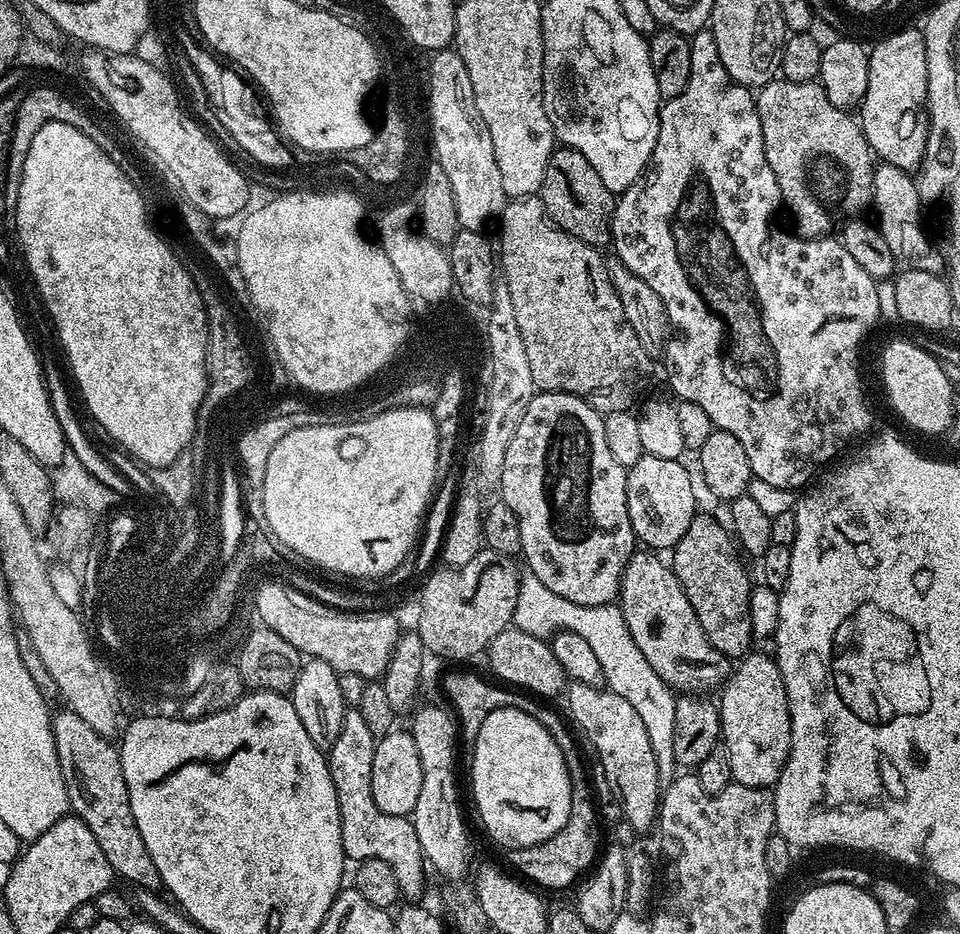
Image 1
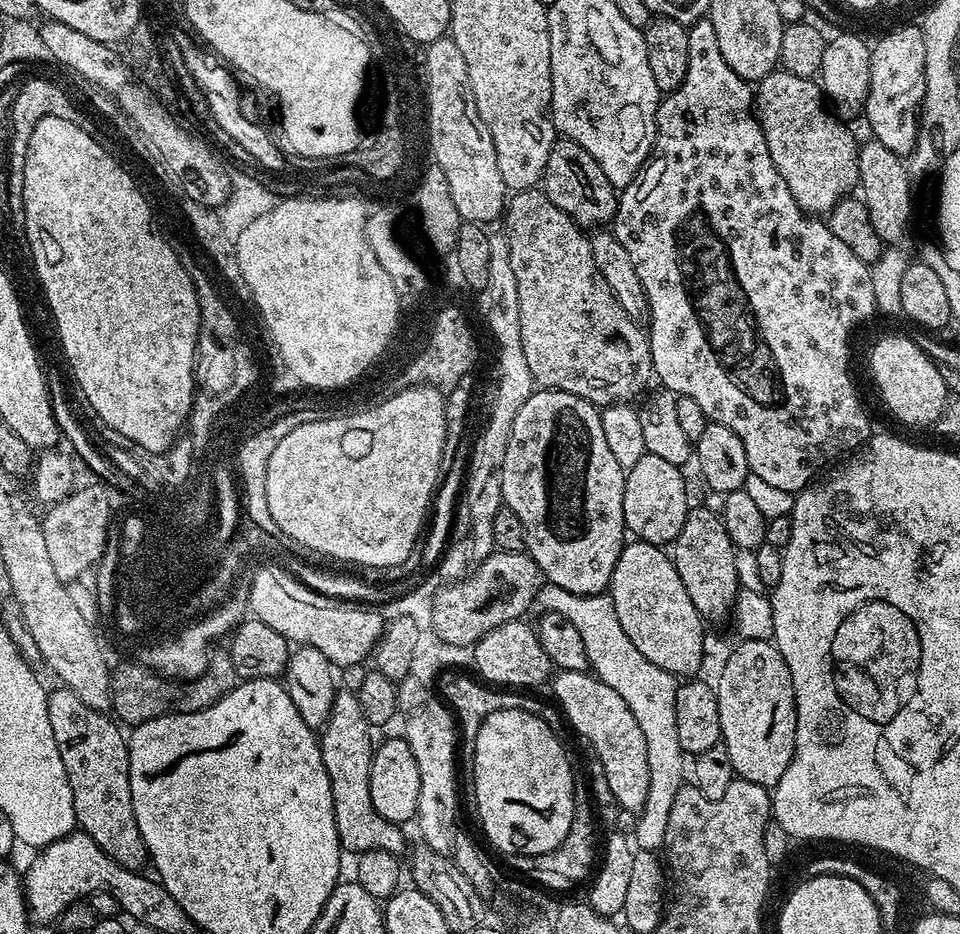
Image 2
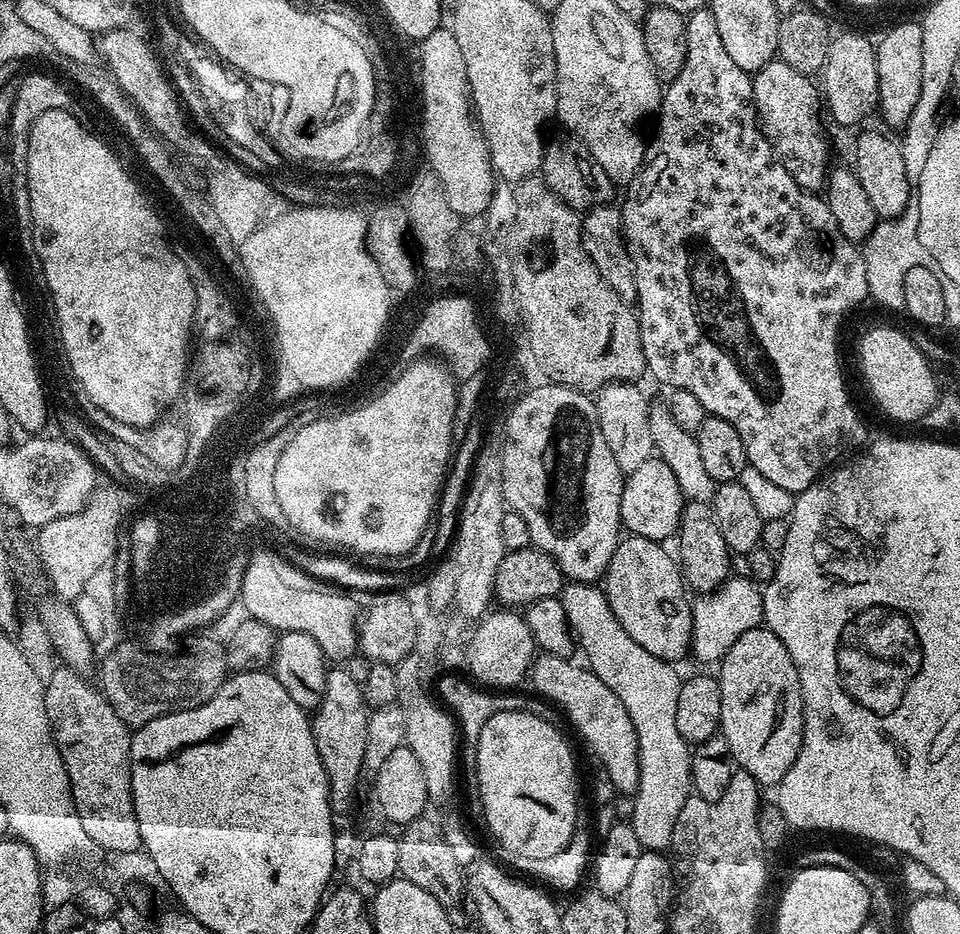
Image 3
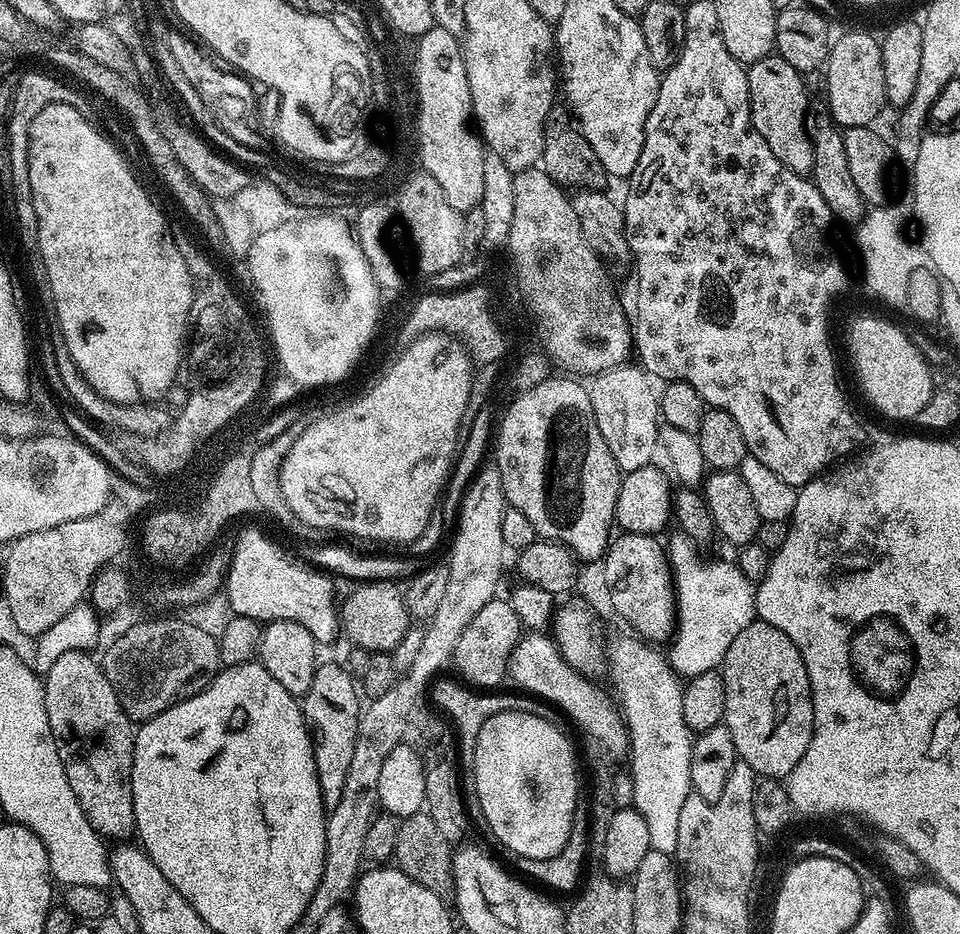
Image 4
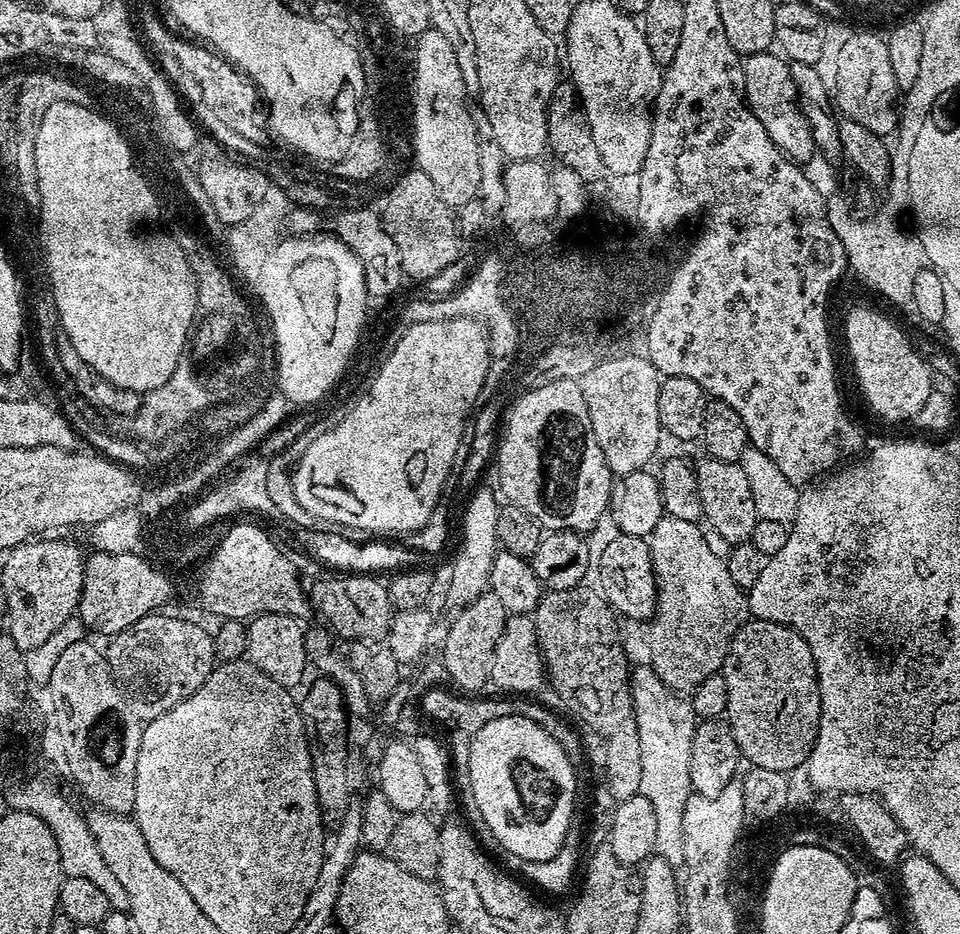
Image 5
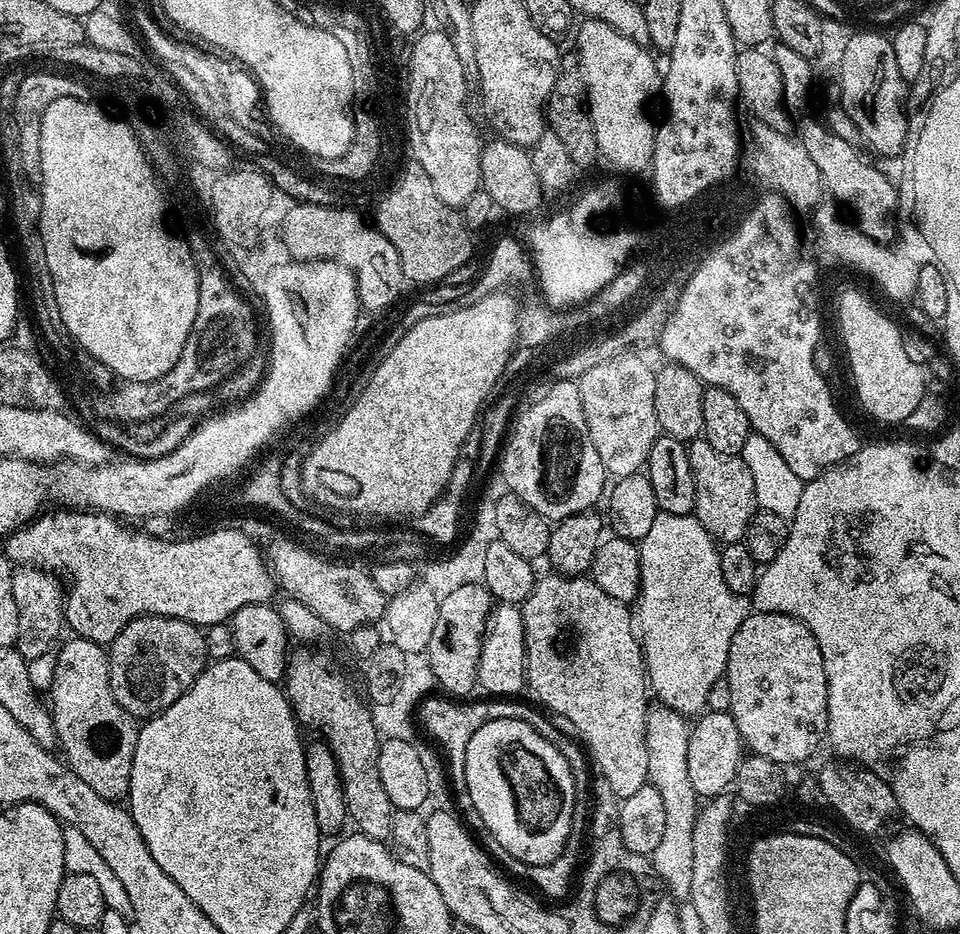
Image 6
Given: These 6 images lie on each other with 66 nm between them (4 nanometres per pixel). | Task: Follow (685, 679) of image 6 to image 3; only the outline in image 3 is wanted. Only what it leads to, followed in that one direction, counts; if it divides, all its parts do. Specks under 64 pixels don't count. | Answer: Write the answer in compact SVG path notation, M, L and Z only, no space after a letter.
M729 575L728 579L707 594L700 594L691 601L692 646L691 655L700 660L723 660L726 650L746 634L746 630L759 628L764 624L764 593L761 585L747 575Z

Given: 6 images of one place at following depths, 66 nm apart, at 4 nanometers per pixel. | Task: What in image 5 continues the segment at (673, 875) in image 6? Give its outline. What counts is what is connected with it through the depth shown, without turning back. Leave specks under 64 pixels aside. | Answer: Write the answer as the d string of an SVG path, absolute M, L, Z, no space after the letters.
M651 666L633 667L630 672L634 718L638 722L638 747L642 754L642 782L639 795L654 806L654 818L658 822L655 855L675 866L684 863L682 840L682 814L686 810L686 798L693 794L690 782L690 745L694 742L694 730L698 723L691 699L684 700L675 688L667 688Z

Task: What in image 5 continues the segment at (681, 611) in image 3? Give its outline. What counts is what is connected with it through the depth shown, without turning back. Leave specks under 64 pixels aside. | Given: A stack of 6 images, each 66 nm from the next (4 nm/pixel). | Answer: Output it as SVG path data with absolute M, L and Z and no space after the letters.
M616 534L613 537L613 540L598 552L599 591L613 612L621 617L651 621L656 615L656 571L652 565L652 545L643 536Z

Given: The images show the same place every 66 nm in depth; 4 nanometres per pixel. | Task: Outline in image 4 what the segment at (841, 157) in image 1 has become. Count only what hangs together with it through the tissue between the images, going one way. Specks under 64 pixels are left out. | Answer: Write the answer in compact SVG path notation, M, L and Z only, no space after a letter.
M779 54L762 58L758 62L747 65L748 89L750 90L750 110L754 126L766 138L770 150L790 170L801 174L812 170L812 138L808 135L806 118L810 95L804 85L805 77L790 62L786 62Z

